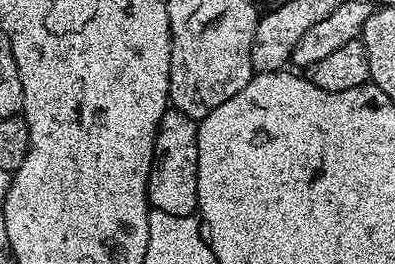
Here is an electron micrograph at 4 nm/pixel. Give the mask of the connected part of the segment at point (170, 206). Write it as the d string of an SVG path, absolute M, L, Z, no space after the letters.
M172 108L166 109L164 116L159 120L157 139L153 149L153 163L149 169L149 204L152 209L167 212L171 216L191 216L198 213L198 125L198 119Z

